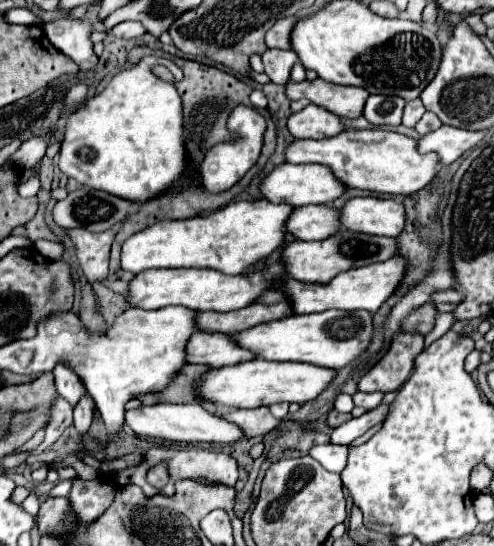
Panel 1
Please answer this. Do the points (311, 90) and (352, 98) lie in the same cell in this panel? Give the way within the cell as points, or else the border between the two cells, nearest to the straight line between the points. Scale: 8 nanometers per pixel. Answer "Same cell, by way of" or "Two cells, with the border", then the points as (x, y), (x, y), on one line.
Same cell, by way of (332, 103)

